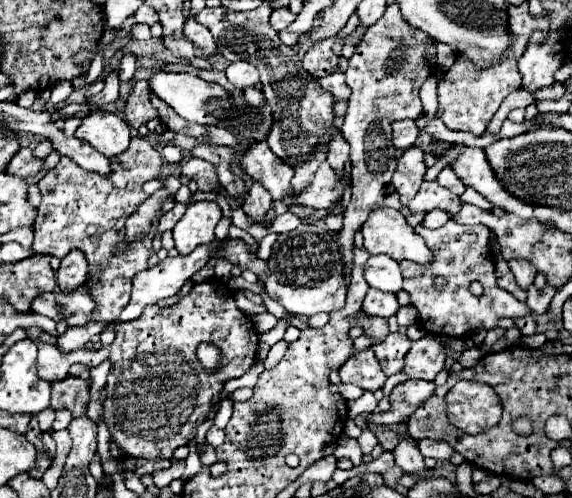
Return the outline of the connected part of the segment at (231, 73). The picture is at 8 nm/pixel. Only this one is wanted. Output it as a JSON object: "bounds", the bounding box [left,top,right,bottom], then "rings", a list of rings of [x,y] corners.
{"bounds":[225,61,259,89],"rings":[[[235,61],[225,69],[227,79],[237,87],[237,89],[245,89],[245,87],[253,87],[259,81],[259,73],[257,69],[247,63],[247,61]]]}

